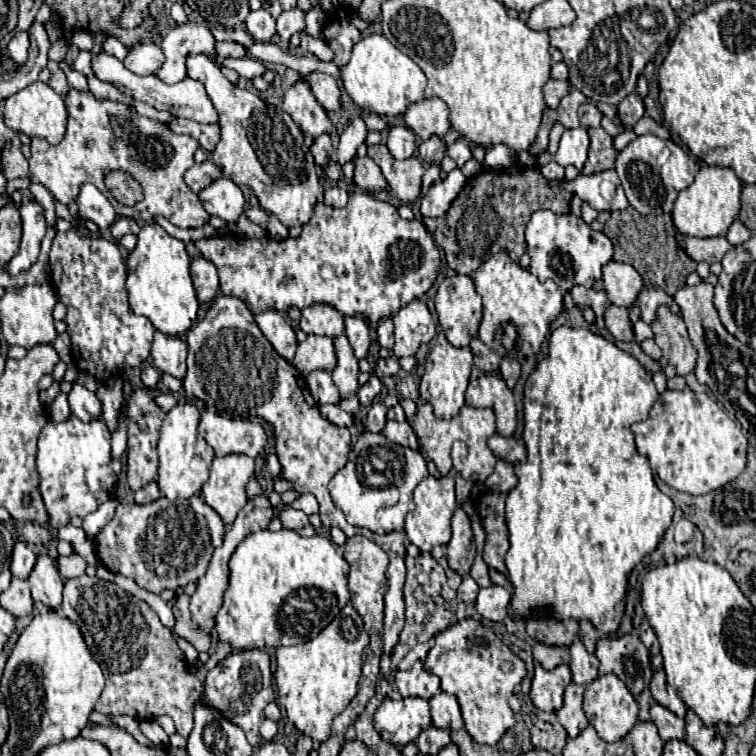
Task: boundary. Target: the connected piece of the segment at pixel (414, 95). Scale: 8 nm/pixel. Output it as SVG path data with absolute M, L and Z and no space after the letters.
M366 35L352 49L352 59L342 67L342 83L352 101L368 111L378 115L394 117L404 115L410 103L416 103L424 97L426 75L424 71L402 51L398 51L384 35Z

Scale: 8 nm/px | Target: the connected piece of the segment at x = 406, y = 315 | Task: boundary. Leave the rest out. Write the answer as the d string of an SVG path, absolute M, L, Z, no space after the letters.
M414 299L402 307L394 317L394 335L396 343L392 355L396 359L410 357L418 351L420 343L428 343L436 335L436 323L424 301Z

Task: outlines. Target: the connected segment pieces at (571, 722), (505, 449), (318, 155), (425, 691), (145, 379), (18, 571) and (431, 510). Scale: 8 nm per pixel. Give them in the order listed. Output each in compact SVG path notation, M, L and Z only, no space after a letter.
M570 683L564 693L564 705L562 709L556 711L558 721L566 729L568 737L576 737L582 729L588 727L588 719L582 711L582 695L584 695L584 685Z
M494 433L488 439L488 447L492 449L492 453L508 463L518 463L518 461L526 461L526 447L520 445L514 437L502 437L500 433Z
M320 135L320 137L312 143L310 151L312 151L316 163L324 167L324 165L330 161L330 155L332 155L332 139L330 139L330 135Z
M416 661L412 669L398 671L396 677L396 687L402 697L422 697L430 699L440 691L440 679L432 673L428 673L422 665L422 661Z
M144 367L142 369L142 383L146 385L146 387L156 387L158 385L158 381L160 381L160 373L156 371L156 367Z
M16 539L14 549L12 549L12 563L10 563L12 575L26 579L34 567L34 563L36 563L36 553L32 549L28 549L26 543Z
M450 471L448 475L444 475L440 479L428 475L414 489L416 509L406 515L404 531L406 531L408 539L410 539L410 543L414 543L424 553L432 551L436 545L446 545L450 541L450 517L452 517L452 513L456 509L454 477L456 477L456 471Z

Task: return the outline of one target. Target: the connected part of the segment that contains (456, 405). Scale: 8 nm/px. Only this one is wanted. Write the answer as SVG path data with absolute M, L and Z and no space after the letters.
M438 333L436 341L434 341L434 345L426 357L424 367L426 367L426 371L424 371L422 381L420 381L420 397L434 407L436 417L450 419L464 405L464 391L468 387L470 369L472 369L472 351L470 351L470 347L462 347L462 349L452 347L446 341L444 333Z

